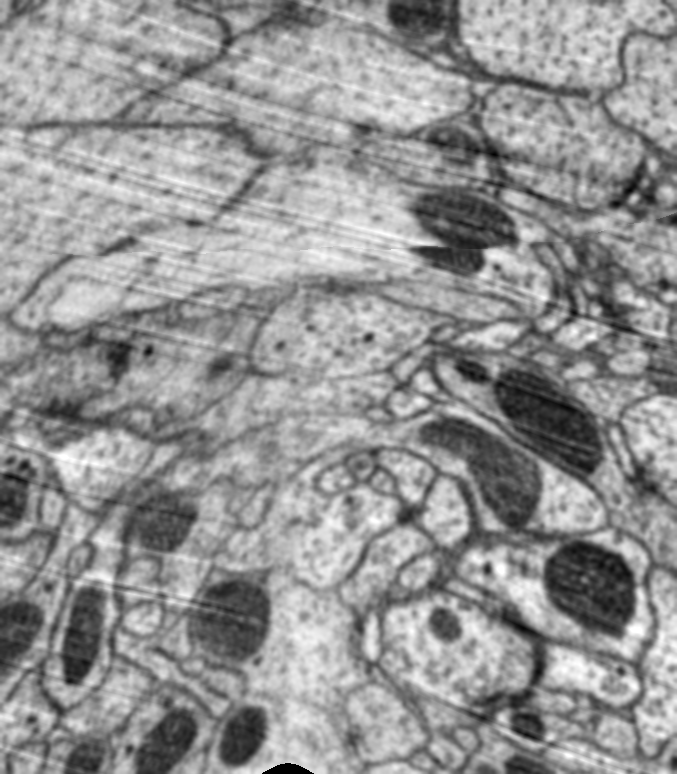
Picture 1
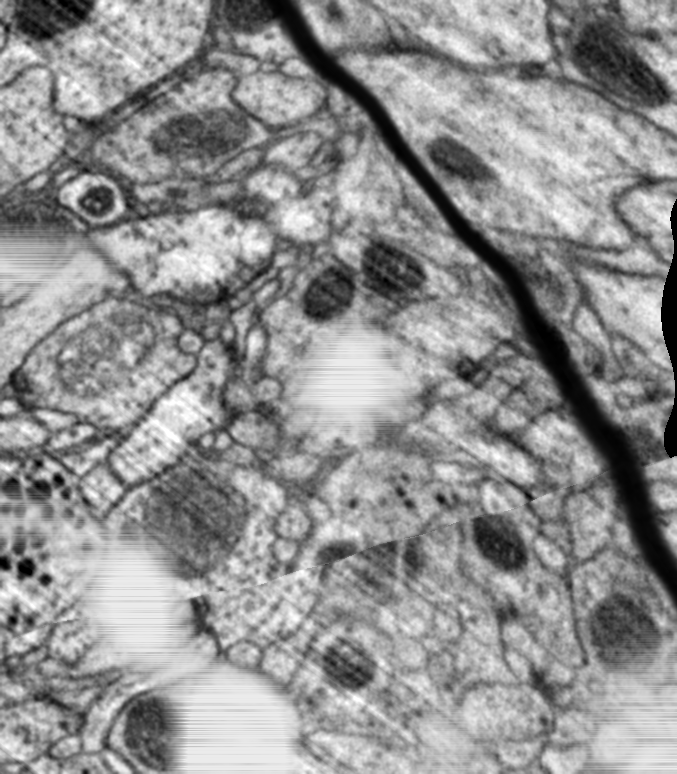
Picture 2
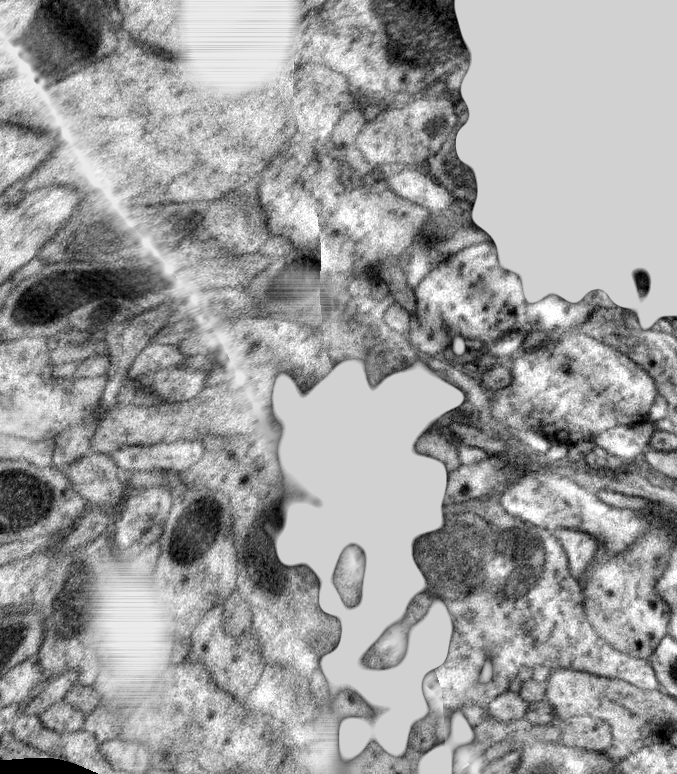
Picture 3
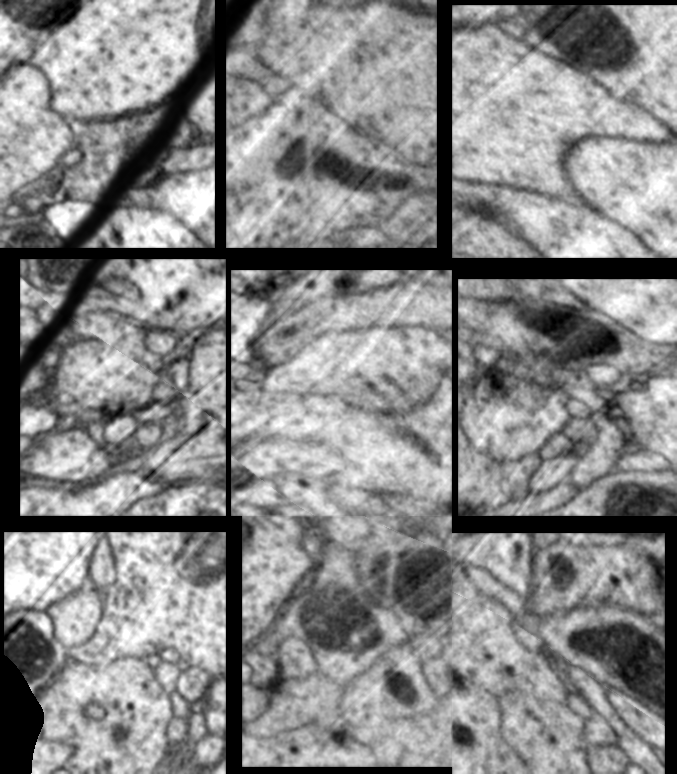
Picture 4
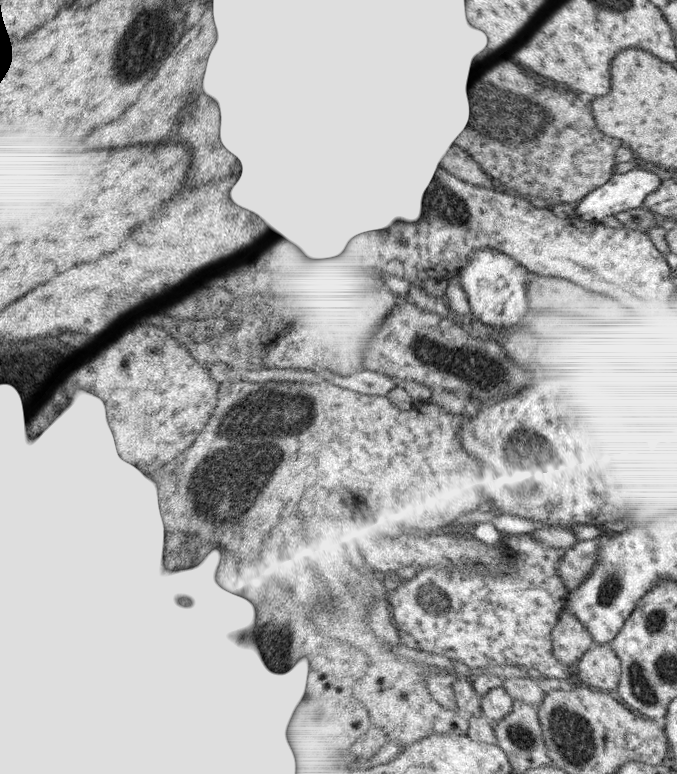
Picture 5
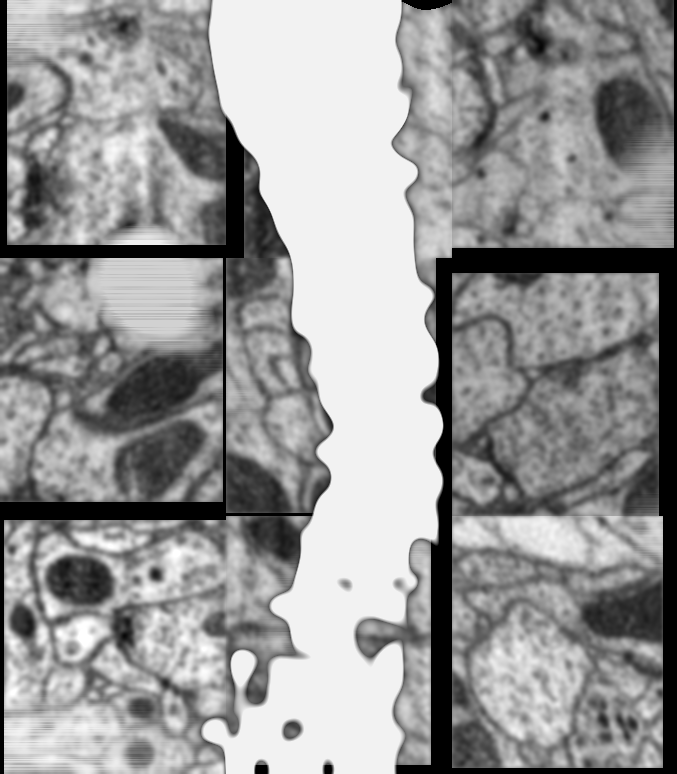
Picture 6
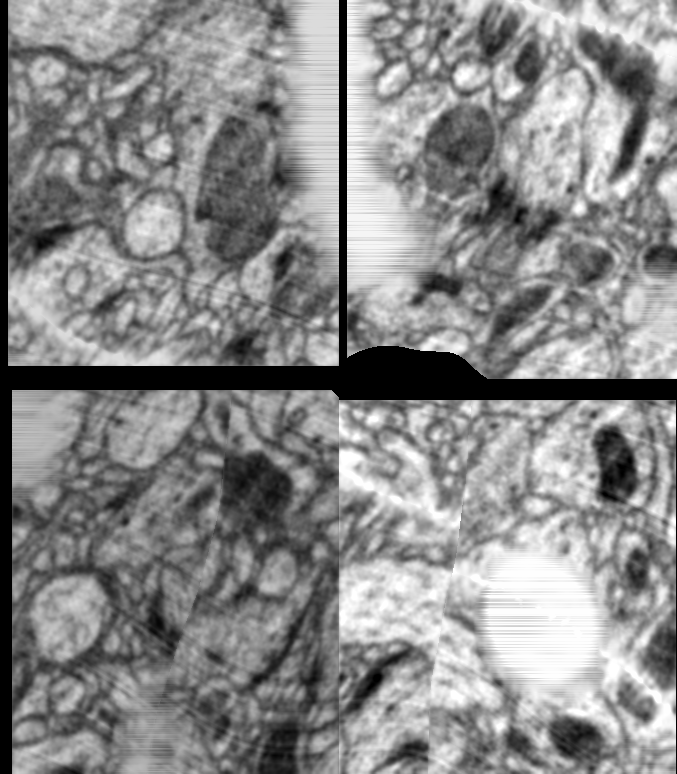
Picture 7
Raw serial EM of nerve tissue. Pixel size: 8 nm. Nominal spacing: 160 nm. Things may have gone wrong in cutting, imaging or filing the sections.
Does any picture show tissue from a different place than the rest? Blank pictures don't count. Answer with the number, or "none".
7

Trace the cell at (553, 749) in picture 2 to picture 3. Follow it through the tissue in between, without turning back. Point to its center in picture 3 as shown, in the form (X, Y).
(130, 756)

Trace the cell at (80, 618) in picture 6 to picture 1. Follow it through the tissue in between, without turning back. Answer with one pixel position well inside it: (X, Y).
(610, 683)

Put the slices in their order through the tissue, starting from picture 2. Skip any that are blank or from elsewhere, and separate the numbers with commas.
2, 3, 4, 5, 6, 1

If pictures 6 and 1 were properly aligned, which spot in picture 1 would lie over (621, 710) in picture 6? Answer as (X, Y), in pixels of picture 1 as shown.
(6, 468)

